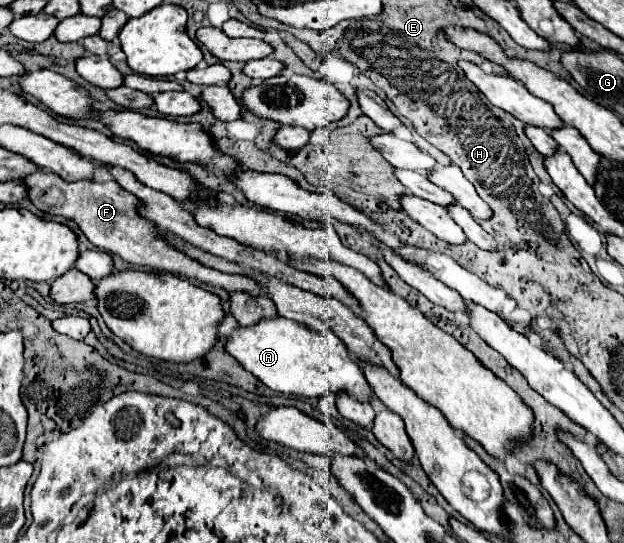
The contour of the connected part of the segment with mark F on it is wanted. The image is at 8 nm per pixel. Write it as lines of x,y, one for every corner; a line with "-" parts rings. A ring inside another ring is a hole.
38,171
30,177
26,177
24,183
28,187
30,201
40,211
52,213
52,215
62,215
62,217
76,221
90,243
94,243
96,247
100,247
108,253
120,255
124,261
128,261
132,265
148,267
158,273
172,273
178,277
196,279
196,281
208,283
212,287
222,287
228,293
236,293
236,291
252,293
252,295
262,293
260,283
252,281
252,277
244,277
240,273
220,273
218,269
208,269
206,265
200,265
200,261
190,261
190,257
186,253
180,253
180,249
176,249
174,245
168,245
168,241
164,241
164,237
160,237
158,227
152,225
152,221
148,221
146,217
140,217
140,211
138,211
140,201
132,193
120,189
120,185
116,185
116,181
106,181
106,183
74,181
74,183
68,183
68,181
60,179
56,173

